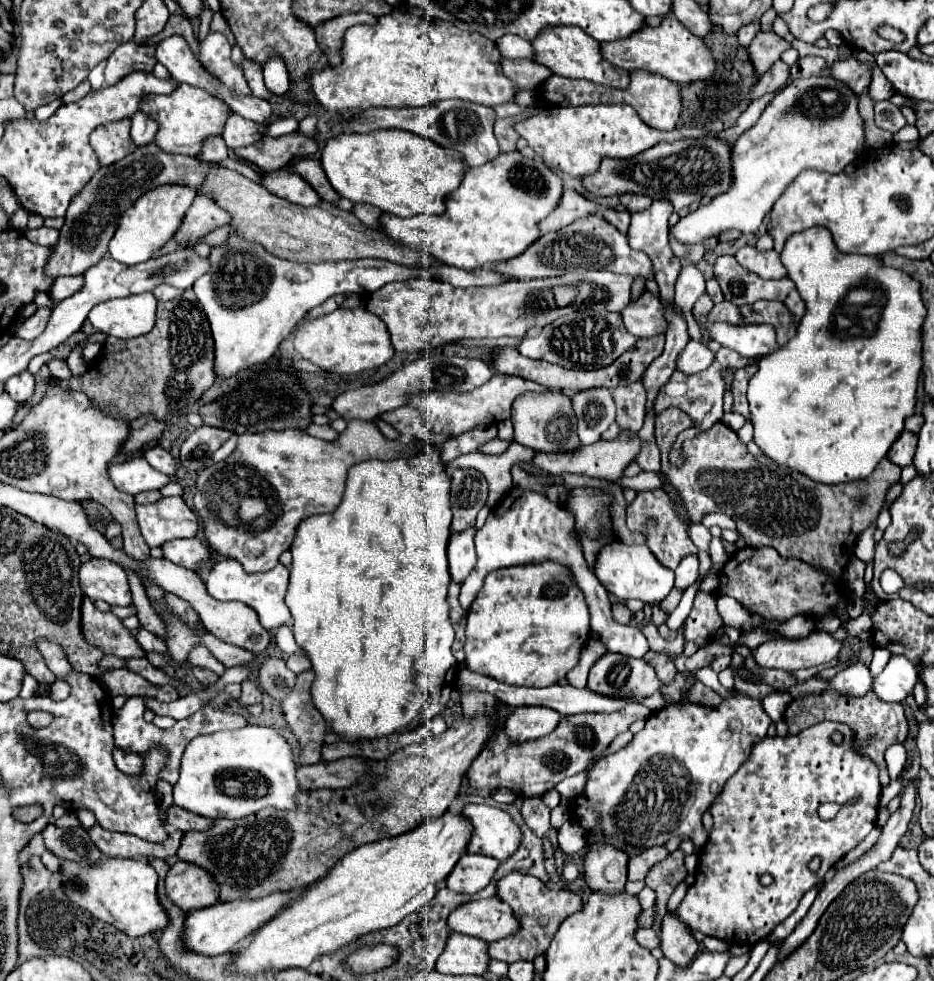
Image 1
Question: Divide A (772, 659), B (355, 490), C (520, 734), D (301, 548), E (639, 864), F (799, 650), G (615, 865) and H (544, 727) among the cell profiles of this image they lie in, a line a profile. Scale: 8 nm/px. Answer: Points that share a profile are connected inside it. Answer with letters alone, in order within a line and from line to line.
A F
B D
C H
E
G

